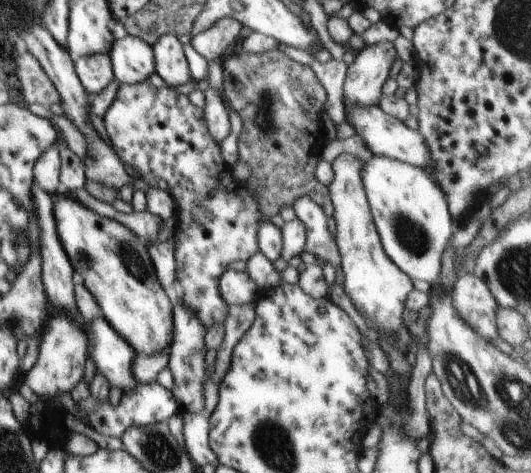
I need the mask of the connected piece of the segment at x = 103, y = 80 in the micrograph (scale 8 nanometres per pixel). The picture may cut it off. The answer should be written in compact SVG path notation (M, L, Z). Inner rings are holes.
M109 54L77 57L74 69L89 94L100 93L114 78Z

